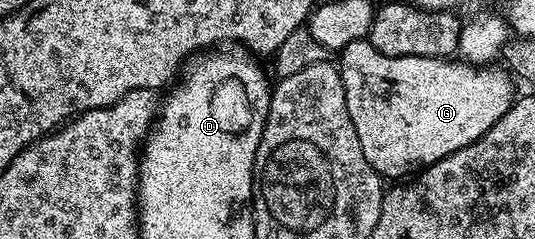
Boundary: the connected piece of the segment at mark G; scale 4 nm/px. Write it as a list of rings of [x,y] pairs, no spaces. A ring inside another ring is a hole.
[[[355,39],[338,52],[337,66],[345,85],[345,105],[349,109],[353,129],[357,129],[357,141],[361,141],[365,161],[373,165],[384,180],[402,180],[449,157],[457,149],[467,147],[480,139],[497,121],[501,121],[515,102],[517,92],[511,84],[512,76],[502,66],[451,62],[455,61],[435,61],[425,65],[421,57],[389,57],[367,39]]]

